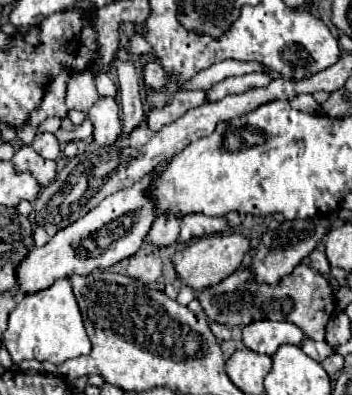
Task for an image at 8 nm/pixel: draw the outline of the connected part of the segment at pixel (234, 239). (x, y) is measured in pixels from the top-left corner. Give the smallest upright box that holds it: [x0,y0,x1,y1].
[174,233,250,293]

